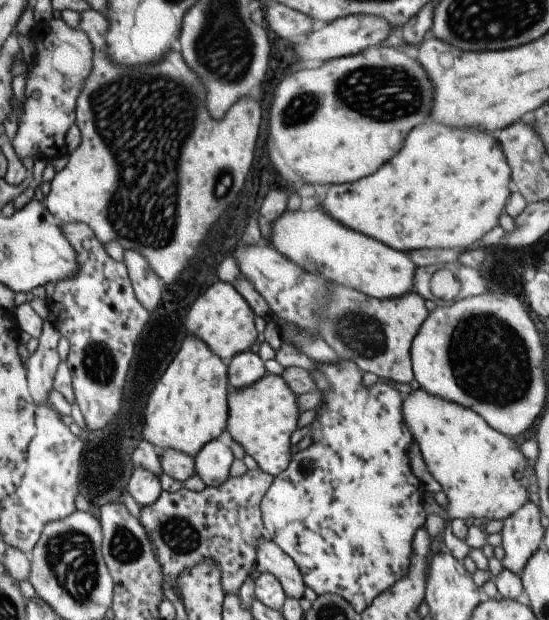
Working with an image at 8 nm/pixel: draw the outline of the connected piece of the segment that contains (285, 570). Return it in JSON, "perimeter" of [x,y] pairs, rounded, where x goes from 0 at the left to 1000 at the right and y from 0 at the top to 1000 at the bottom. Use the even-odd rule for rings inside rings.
{"perimeter":[[[490,866],[470,871],[470,877],[466,877],[463,918],[477,924],[492,923],[510,939],[510,945],[525,965],[539,968],[552,961],[557,945],[550,939],[539,910]]]}

